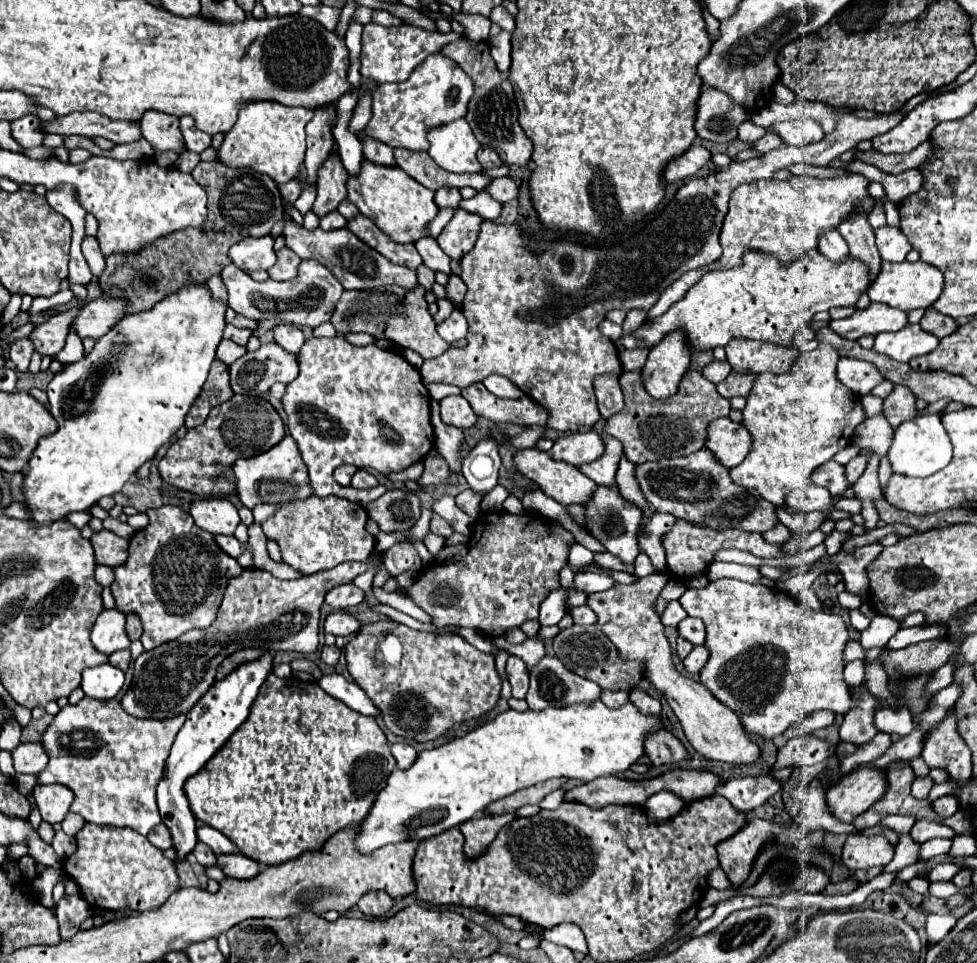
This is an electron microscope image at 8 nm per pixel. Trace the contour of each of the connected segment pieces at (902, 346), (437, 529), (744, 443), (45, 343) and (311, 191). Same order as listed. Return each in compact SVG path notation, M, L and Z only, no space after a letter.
M905 325L903 329L895 333L881 333L875 337L873 349L877 353L883 353L895 361L907 363L911 357L927 355L939 345L939 339L927 331L923 331L919 325Z
M435 511L431 515L431 531L437 533L437 535L441 535L441 537L449 537L453 533L453 529L449 527L449 523L445 519L441 519Z
M729 417L715 419L709 425L709 437L705 447L711 449L725 467L739 465L751 451L753 435L743 423L735 423Z
M71 309L65 313L57 313L49 321L37 325L35 331L29 335L35 345L35 351L39 351L41 355L55 357L65 347L69 325L75 315L77 315L77 309Z
M308 185L302 190L301 195L294 203L294 206L302 215L312 209L312 205L316 198L316 193L315 185Z

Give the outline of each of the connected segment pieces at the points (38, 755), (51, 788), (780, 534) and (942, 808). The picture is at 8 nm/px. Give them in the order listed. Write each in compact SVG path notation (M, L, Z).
M21 743L17 749L11 751L11 755L17 773L37 775L49 763L49 755L41 743Z
M39 785L33 789L33 797L41 811L43 821L47 823L61 823L69 813L73 803L73 791L65 785Z
M777 523L771 531L765 533L765 539L769 539L769 543L785 543L791 539L791 531L783 523Z
M943 795L937 801L933 801L933 809L941 815L941 817L949 817L959 809L959 801L955 795Z

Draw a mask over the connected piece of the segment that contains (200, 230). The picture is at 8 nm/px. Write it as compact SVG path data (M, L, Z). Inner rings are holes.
M221 159L201 161L191 175L197 183L201 183L201 187L205 187L209 197L209 217L201 227L175 231L135 255L107 257L107 267L99 285L105 295L129 299L129 303L133 303L133 311L129 313L149 309L165 295L175 293L181 287L203 285L209 277L219 275L221 267L229 265L227 253L235 243L247 237L269 235L273 225L283 217L281 193L269 175L257 173L249 167L229 167Z

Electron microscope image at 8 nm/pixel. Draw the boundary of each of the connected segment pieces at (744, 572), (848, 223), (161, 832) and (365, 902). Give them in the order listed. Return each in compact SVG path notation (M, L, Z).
M715 562L707 570L707 578L710 582L720 578L734 578L759 584L760 577L761 574L758 568L743 566L733 562Z
M855 211L853 215L849 215L839 223L837 231L847 241L851 255L857 255L857 259L869 265L869 275L873 281L877 277L877 271L881 269L881 257L879 257L879 251L875 245L875 233L867 221L867 215Z
M159 823L157 827L153 827L153 831L147 835L147 839L159 849L171 849L173 847L173 837L171 837L171 831L167 829L165 823Z
M369 891L361 897L361 901L357 903L357 907L365 913L365 915L373 915L379 917L383 913L387 913L393 907L393 897L387 895L385 891Z

